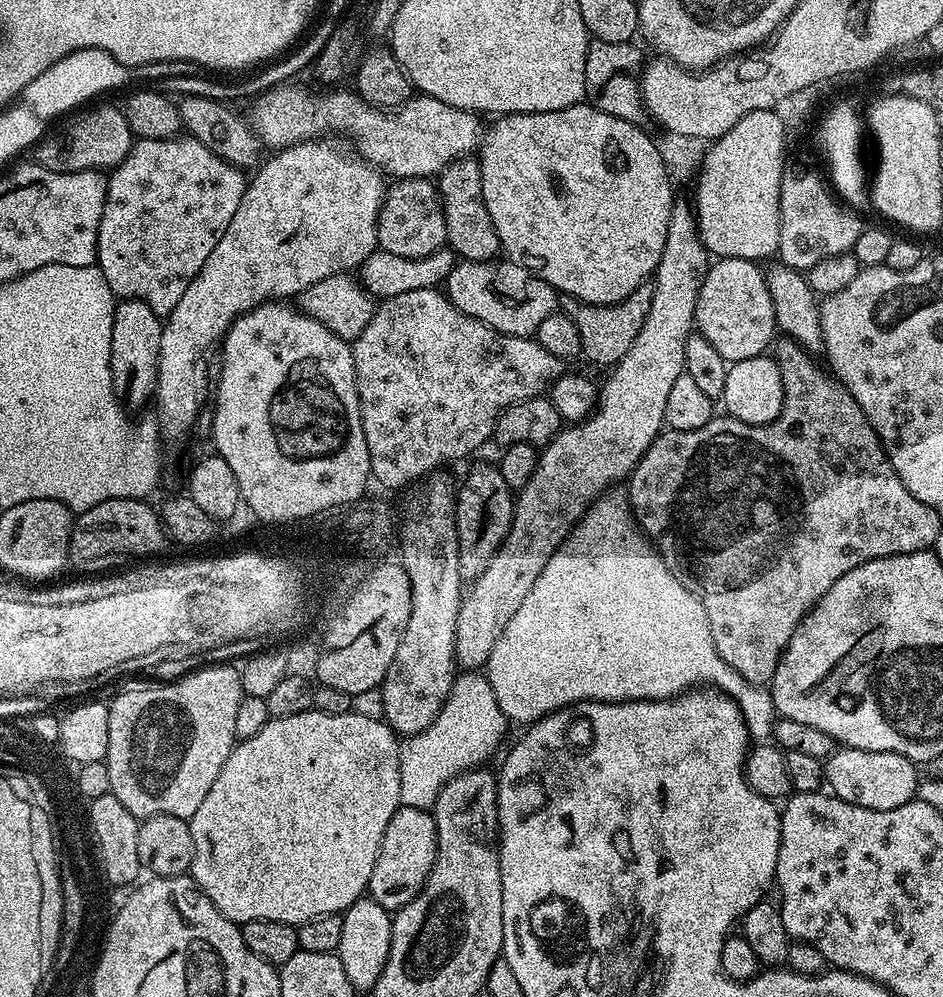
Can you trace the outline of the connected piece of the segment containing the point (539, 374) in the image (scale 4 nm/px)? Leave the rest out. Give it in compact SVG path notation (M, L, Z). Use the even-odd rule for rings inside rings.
M435 288L426 290L410 290L406 294L387 297L384 304L375 309L362 334L357 340L351 341L352 353L354 354L354 370L356 371L356 389L360 399L360 417L362 418L362 430L366 434L366 446L370 454L370 466L372 467L371 479L376 480L384 488L404 488L411 480L416 480L419 476L427 477L435 473L439 464L444 464L447 460L460 460L463 456L471 454L475 448L483 446L487 440L493 439L496 431L496 419L504 413L510 406L514 406L523 400L529 400L541 395L553 380L564 375L566 371L565 361L554 358L550 350L546 350L534 338L527 336L511 336L502 334L458 310L448 301L447 295L443 291Z

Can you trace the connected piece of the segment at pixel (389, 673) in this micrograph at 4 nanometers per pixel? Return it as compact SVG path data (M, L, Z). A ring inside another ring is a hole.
M436 474L427 481L428 485L420 492L420 497L412 504L408 520L399 525L399 540L407 555L410 578L410 622L406 622L406 634L402 634L402 642L398 642L398 654L394 654L394 662L390 662L390 670L386 670L384 683L379 690L384 703L383 719L397 737L407 738L426 731L439 711L444 708L448 697L452 694L452 686L456 682L458 665L456 662L456 627L458 626L458 610L462 599L462 577L458 558L458 530L456 529L456 492L454 484L446 477Z

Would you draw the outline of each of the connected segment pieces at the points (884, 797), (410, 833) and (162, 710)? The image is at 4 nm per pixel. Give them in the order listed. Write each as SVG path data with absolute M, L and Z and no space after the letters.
M837 747L822 764L822 780L827 791L842 802L862 806L866 810L898 810L906 802L917 799L918 765L902 754L886 750L858 750Z
M399 807L382 834L378 858L370 874L367 895L378 906L395 910L406 906L419 894L436 857L436 820L427 808Z
M216 662L212 668L189 671L181 680L147 682L141 688L128 688L117 694L108 704L108 741L102 768L108 771L107 791L130 814L137 818L154 815L176 815L189 821L194 810L202 806L218 770L230 758L238 741L234 734L234 718L238 714L238 702L244 697L240 673L228 662Z

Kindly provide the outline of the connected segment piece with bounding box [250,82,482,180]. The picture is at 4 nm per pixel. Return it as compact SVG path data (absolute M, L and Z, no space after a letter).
M285 82L255 97L253 104L256 105L252 108L250 123L261 145L268 150L279 150L289 148L292 144L300 144L304 140L328 138L333 134L339 134L351 141L356 151L385 177L404 180L439 177L441 170L446 166L450 166L456 160L471 157L482 139L481 117L477 113L446 106L446 102L438 102L438 98L416 94L395 110L385 110L367 104L352 90L320 91L324 92L311 92L308 88L299 88L296 82Z

